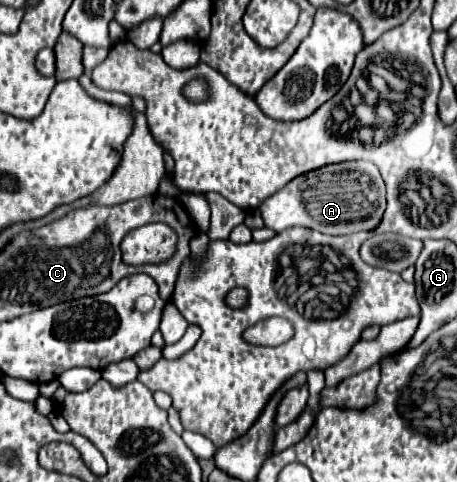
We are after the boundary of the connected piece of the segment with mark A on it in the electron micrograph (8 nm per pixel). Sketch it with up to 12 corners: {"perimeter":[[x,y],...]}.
{"perimeter":[[369,160],[329,164],[261,204],[265,226],[371,230],[385,182]]}

